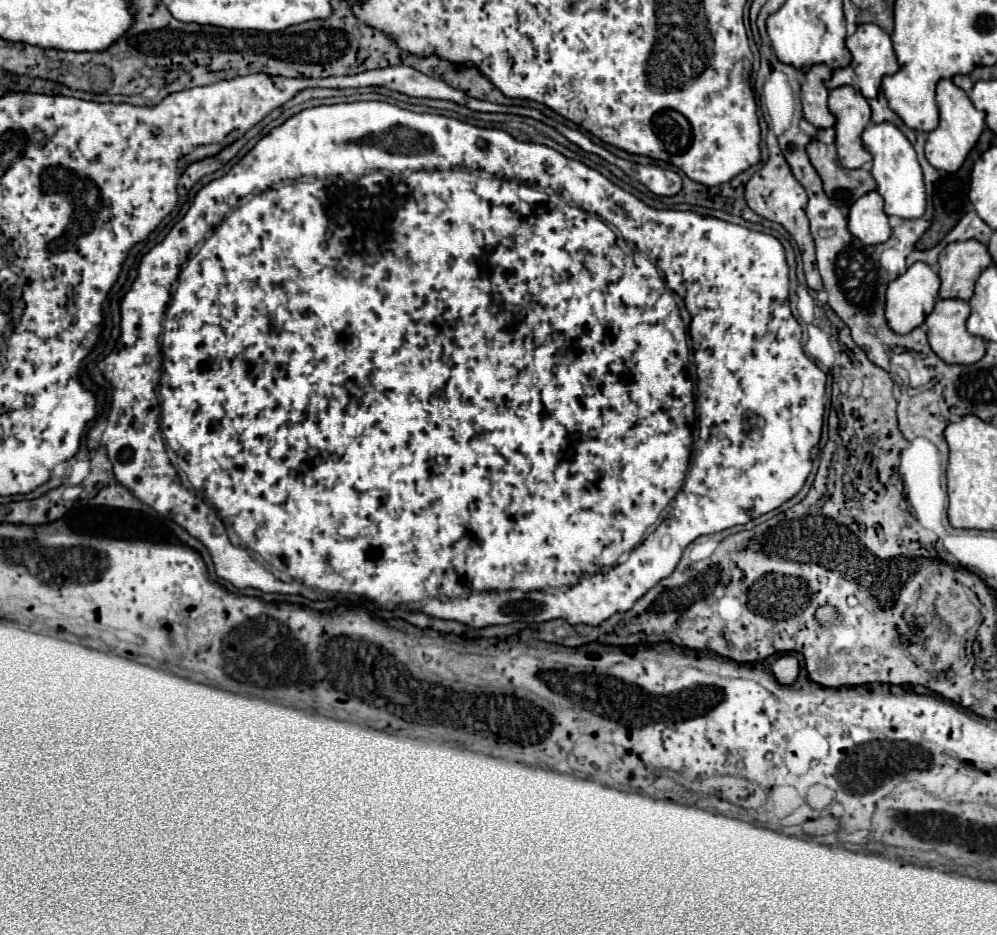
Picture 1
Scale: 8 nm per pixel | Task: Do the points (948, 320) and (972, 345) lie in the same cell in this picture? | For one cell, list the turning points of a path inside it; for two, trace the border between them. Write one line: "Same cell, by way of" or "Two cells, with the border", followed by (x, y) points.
Same cell, by way of (953, 340)

